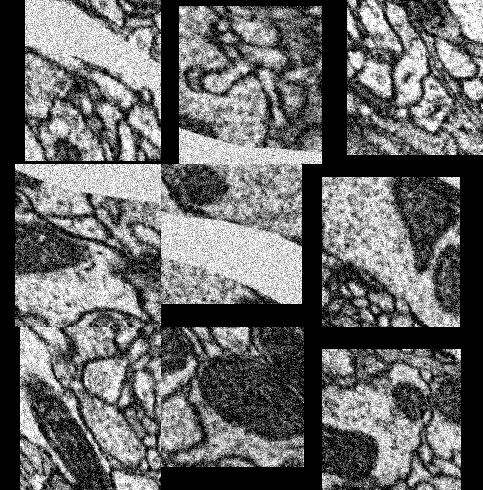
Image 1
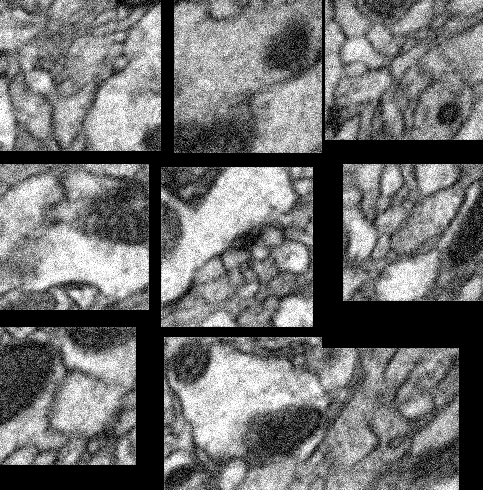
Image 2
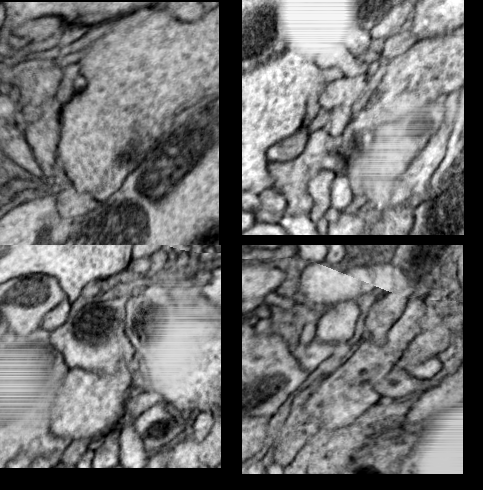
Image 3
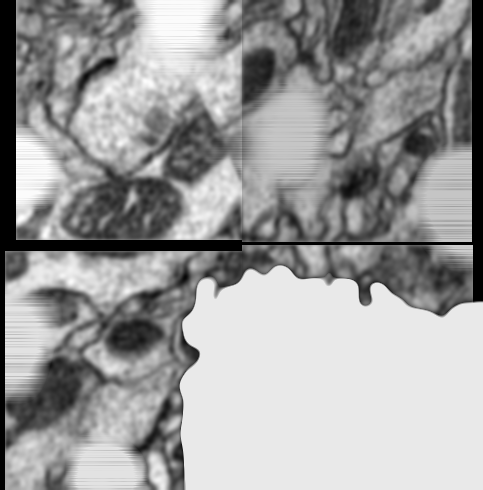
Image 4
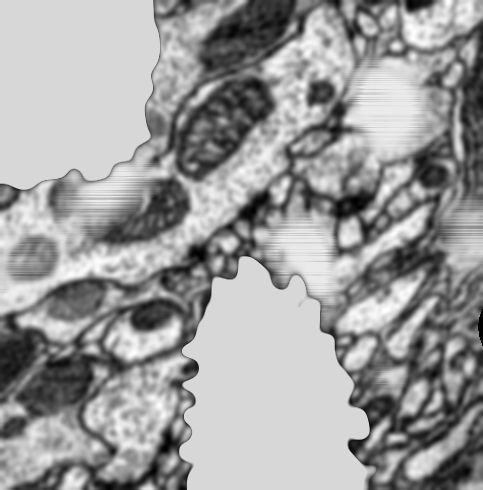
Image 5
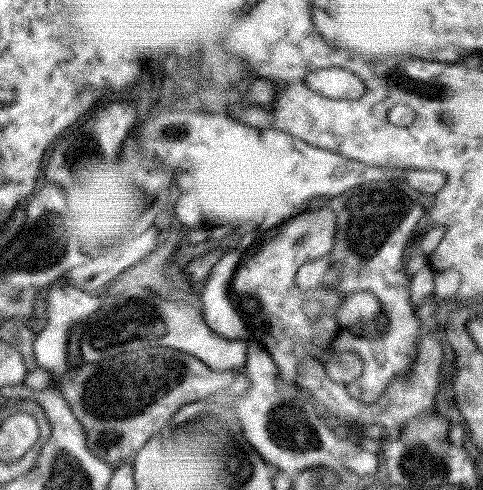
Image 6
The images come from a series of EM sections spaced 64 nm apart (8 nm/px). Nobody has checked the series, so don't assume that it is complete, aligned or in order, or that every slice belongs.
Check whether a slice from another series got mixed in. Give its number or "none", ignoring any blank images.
6

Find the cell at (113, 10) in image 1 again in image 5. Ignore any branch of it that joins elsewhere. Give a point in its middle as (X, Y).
(388, 18)

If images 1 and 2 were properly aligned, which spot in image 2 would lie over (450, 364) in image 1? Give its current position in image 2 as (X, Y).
(167, 315)

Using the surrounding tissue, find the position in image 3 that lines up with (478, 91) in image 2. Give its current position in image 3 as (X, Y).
(452, 100)

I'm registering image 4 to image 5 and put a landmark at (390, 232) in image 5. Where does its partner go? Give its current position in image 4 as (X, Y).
(399, 221)

